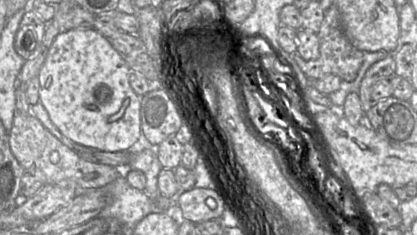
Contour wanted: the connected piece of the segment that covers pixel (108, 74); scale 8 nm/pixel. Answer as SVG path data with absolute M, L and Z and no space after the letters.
M92 29L56 36L38 72L39 102L62 135L104 152L129 150L141 137L140 101L129 84L129 67L107 38Z

